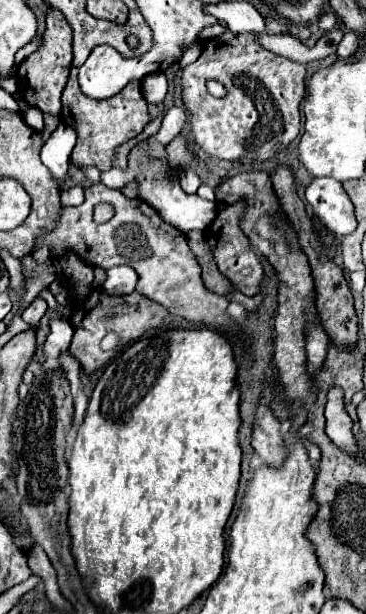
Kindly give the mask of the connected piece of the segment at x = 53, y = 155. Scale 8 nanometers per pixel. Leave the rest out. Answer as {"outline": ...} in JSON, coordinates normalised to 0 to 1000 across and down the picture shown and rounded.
{"outline":[[[167,200],[139,217],[139,223],[123,230],[123,236],[112,243],[112,262],[139,279],[139,285],[150,288],[161,308],[172,308],[183,275],[189,275],[189,265],[194,265],[189,252],[205,239],[205,230],[210,230],[210,217],[194,207]]]}

